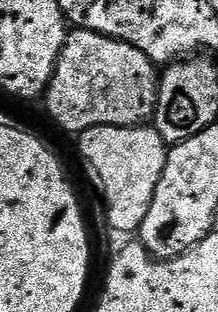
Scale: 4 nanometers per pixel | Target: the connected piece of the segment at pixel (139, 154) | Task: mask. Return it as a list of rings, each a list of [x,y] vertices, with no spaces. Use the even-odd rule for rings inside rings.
[[[151,125],[99,126],[79,135],[80,154],[100,181],[100,194],[108,209],[108,222],[120,234],[132,236],[139,231],[154,200],[158,180],[162,180],[169,147],[164,137]]]

